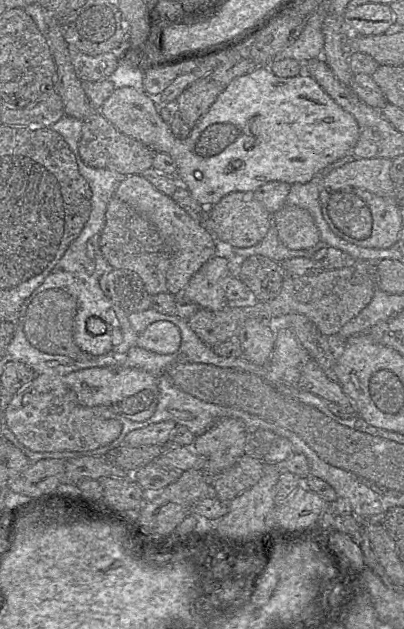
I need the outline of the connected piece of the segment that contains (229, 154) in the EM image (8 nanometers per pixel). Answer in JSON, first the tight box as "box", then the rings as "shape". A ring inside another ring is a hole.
{"box":[99,68,359,206],"shape":[[[257,68],[234,79],[185,139],[173,135],[170,126],[160,117],[155,99],[134,88],[116,89],[99,111],[121,133],[157,153],[169,154],[177,166],[177,177],[174,178],[203,206],[214,206],[234,192],[254,192],[273,181],[290,185],[308,183],[324,167],[350,154],[359,137],[355,118],[343,110],[311,76],[281,78],[270,68]]]}

